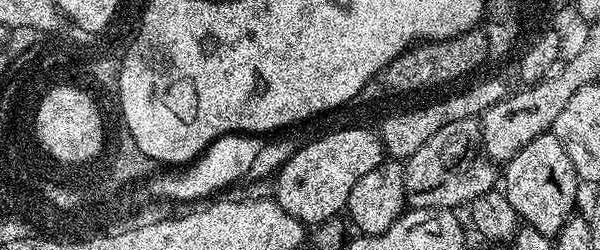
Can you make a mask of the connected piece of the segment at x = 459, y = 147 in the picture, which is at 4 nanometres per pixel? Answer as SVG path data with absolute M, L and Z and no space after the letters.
M478 119L458 120L449 122L449 126L441 126L421 150L406 157L403 164L405 178L405 194L411 208L449 208L459 210L459 207L470 205L473 198L481 198L481 194L492 191L497 184L497 168L483 151L483 133Z

